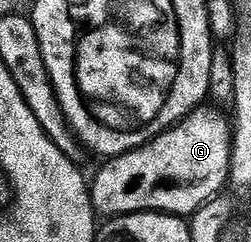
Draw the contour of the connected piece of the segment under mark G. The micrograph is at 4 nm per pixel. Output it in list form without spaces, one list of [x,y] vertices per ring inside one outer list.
[[[192,112],[169,132],[142,148],[107,161],[96,177],[91,177],[92,206],[97,217],[131,216],[133,212],[163,212],[191,217],[209,200],[219,197],[228,184],[232,129],[216,112]]]

